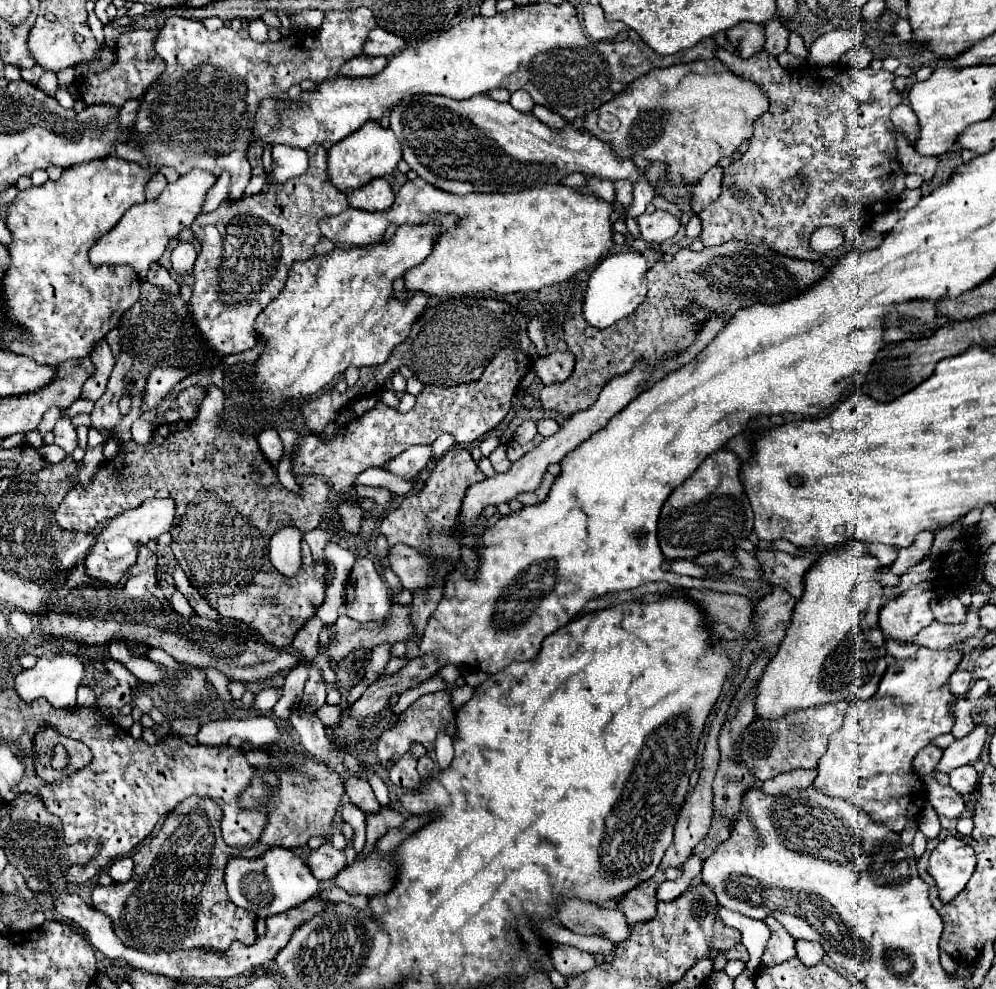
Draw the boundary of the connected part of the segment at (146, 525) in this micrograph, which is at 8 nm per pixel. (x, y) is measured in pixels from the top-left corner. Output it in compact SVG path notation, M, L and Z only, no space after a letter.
M150 498L150 500L142 502L138 508L126 510L126 512L114 516L112 520L108 520L108 524L96 536L96 544L84 558L86 576L92 580L98 580L106 588L116 588L122 582L128 568L132 568L136 564L138 548L142 544L148 544L150 540L156 540L160 534L168 532L172 522L174 522L174 502L158 500L158 498Z

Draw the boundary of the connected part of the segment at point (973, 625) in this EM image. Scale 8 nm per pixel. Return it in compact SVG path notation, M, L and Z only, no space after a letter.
M970 610L966 624L958 624L958 626L950 626L950 624L940 624L940 622L932 622L928 628L924 628L920 634L916 634L916 638L912 638L910 644L916 646L926 646L930 650L942 650L942 648L954 648L960 642L964 642L970 636L976 636L980 628L978 622L978 612Z

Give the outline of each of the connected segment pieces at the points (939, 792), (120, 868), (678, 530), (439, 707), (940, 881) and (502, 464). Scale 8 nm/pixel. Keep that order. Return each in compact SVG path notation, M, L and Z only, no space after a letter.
M934 776L922 778L928 798L934 806L934 810L938 812L938 816L946 816L946 818L960 818L964 812L964 800L962 796L952 788L952 786L942 786L934 780Z
M118 858L110 868L108 874L114 882L126 882L132 876L132 860L130 858Z
M718 450L682 484L662 506L658 520L658 542L668 560L692 560L708 550L732 550L738 540L748 538L754 526L750 500L740 482L740 460L730 450Z
M450 688L442 690L442 692L434 692L434 694L426 694L422 698L418 698L406 712L400 714L400 720L398 724L392 728L392 730L384 730L380 740L378 740L378 758L380 762L386 766L388 760L398 754L406 754L410 750L412 744L422 744L428 752L434 750L434 742L436 742L436 736L446 730L450 734L450 738L454 738L456 734L456 708L452 706L452 700L450 700Z
M958 836L944 838L930 854L928 874L934 878L940 902L952 902L966 886L976 868L976 854Z
M500 444L500 446L490 454L490 462L492 462L492 466L494 466L496 472L508 472L508 470L510 470L512 462L506 458L506 446L504 446L504 444Z

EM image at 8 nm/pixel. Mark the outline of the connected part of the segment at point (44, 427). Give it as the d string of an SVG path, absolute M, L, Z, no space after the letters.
M50 408L50 410L44 414L42 422L38 424L38 432L40 432L42 436L46 436L48 432L52 432L52 428L54 428L54 424L56 424L58 418L60 418L60 408Z

